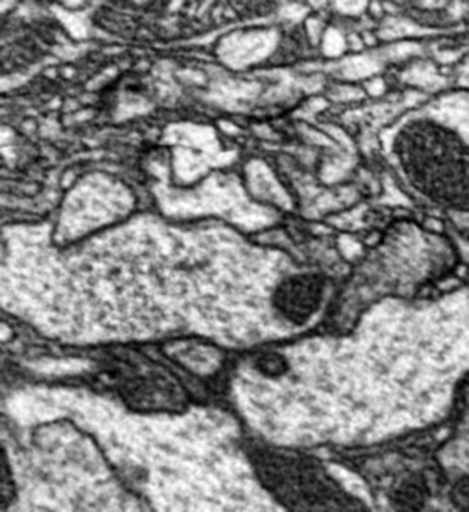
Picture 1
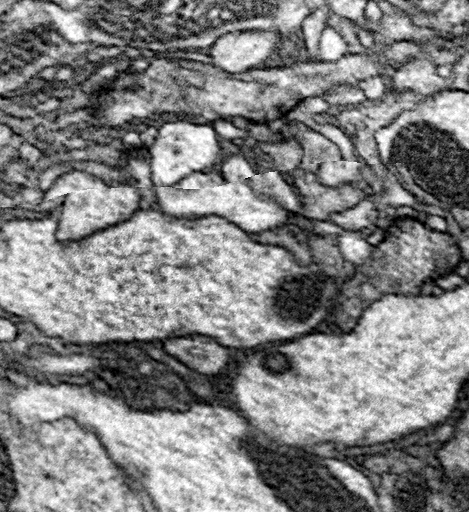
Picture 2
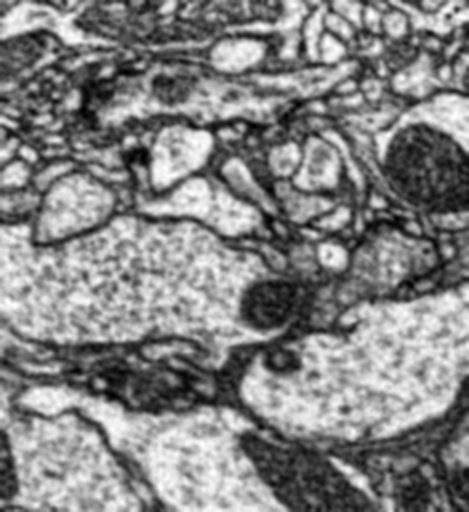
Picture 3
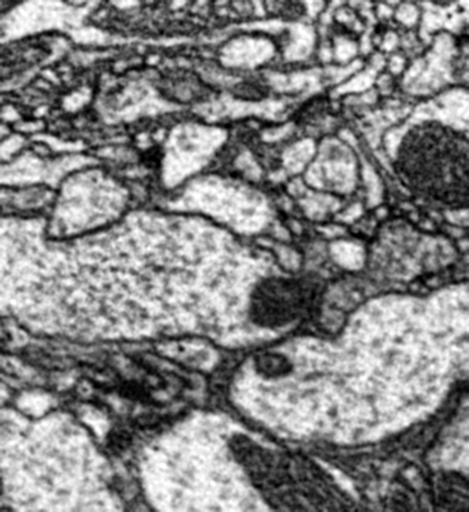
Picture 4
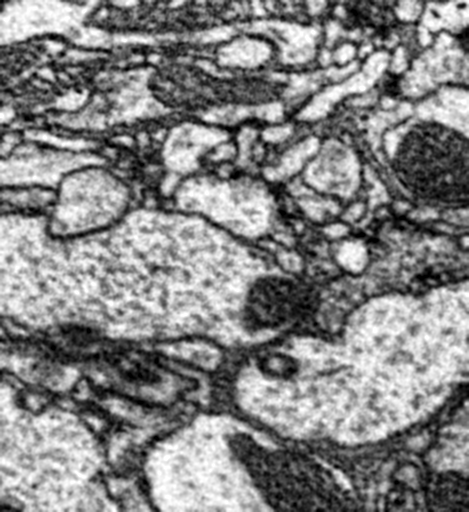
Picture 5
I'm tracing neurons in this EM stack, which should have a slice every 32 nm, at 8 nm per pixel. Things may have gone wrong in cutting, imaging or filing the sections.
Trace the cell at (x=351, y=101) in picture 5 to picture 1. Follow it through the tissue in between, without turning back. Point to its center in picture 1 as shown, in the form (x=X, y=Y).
(x=339, y=93)

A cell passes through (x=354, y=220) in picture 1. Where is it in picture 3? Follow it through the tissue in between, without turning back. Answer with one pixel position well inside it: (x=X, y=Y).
(x=343, y=217)

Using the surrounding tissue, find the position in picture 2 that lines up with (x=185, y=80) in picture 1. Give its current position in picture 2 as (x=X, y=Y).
(x=183, y=81)

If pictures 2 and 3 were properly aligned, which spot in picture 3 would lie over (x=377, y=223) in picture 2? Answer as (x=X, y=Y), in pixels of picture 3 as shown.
(x=353, y=228)

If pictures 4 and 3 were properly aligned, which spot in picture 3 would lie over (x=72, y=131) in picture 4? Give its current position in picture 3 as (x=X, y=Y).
(x=59, y=135)

